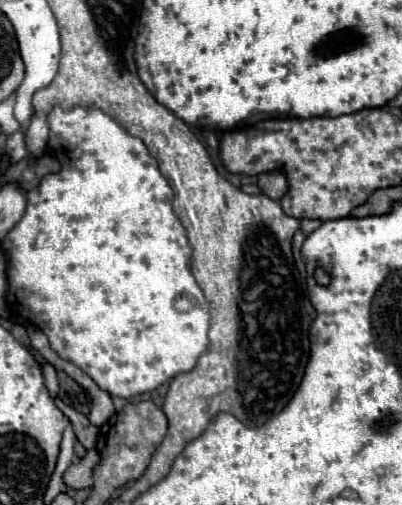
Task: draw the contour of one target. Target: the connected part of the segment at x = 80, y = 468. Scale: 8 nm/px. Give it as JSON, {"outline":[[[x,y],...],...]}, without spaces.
{"outline":[[[91,449],[79,463],[73,463],[65,475],[63,481],[67,487],[71,489],[85,489],[91,487],[91,469],[99,463],[99,453],[95,449]]]}

